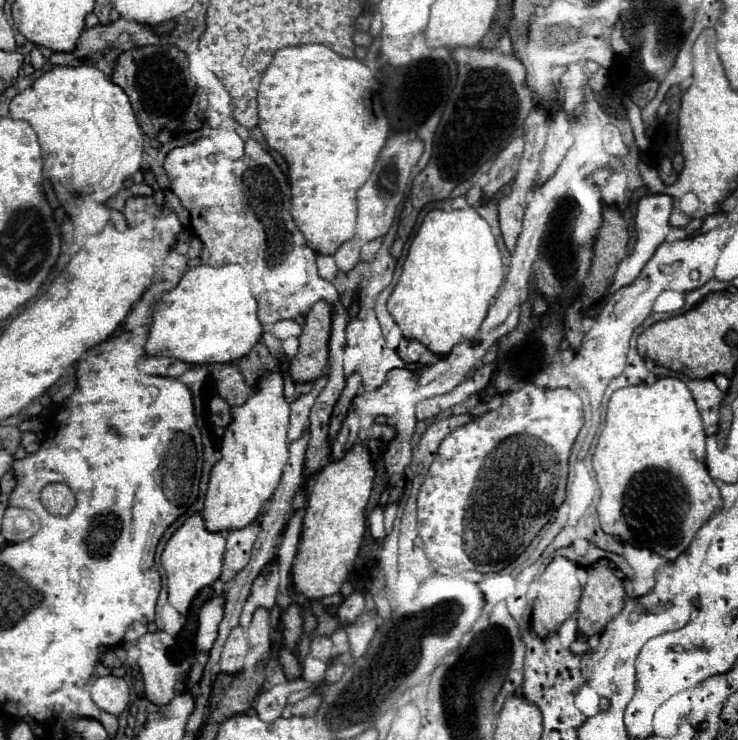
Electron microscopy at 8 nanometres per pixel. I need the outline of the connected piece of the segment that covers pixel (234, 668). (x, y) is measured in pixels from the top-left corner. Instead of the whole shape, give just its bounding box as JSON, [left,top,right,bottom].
[220,626,248,674]

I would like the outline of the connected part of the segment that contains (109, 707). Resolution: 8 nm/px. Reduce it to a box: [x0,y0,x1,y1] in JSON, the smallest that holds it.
[92,676,130,714]

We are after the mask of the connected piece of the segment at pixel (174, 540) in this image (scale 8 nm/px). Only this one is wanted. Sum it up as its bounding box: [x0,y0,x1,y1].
[162,514,226,616]

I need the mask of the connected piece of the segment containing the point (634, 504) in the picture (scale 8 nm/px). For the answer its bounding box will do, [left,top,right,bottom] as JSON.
[592,378,722,562]

